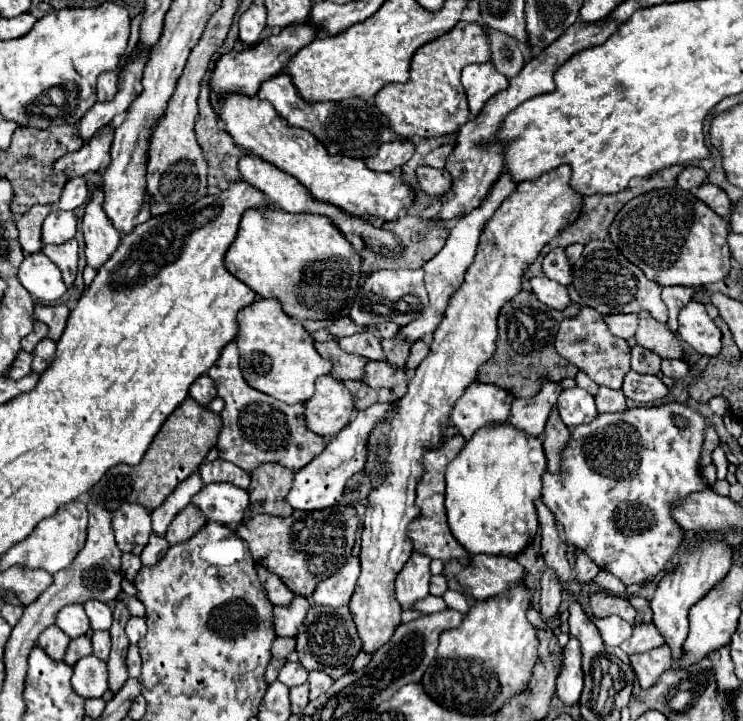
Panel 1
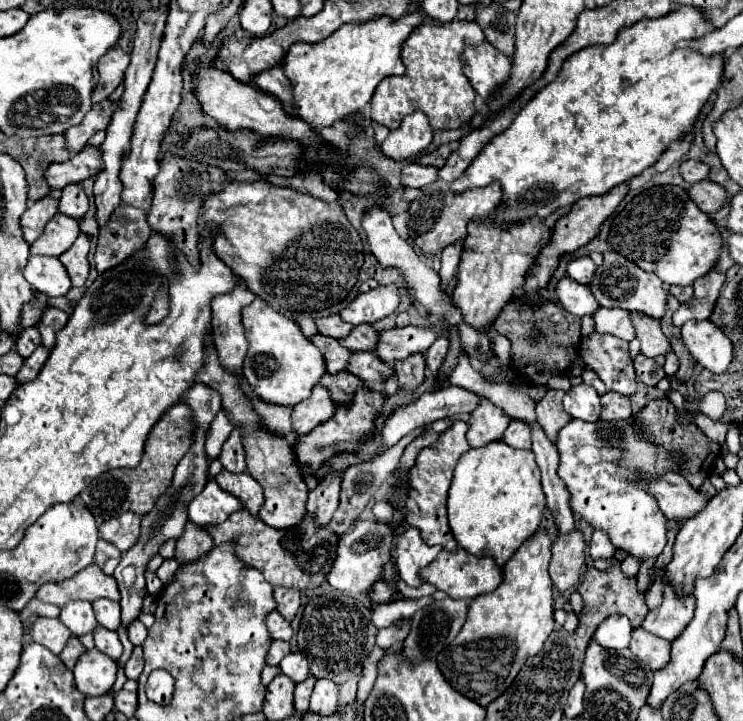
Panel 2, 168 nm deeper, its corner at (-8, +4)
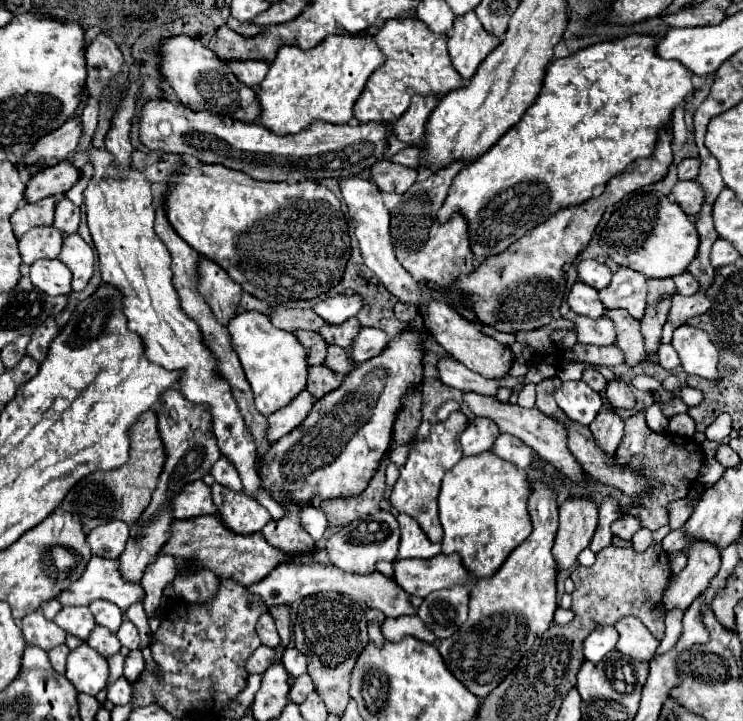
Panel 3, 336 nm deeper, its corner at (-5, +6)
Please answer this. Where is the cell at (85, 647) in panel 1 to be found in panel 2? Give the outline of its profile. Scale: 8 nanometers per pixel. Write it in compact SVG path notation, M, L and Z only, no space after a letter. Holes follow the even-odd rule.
M72 636L70 640L68 640L68 644L64 646L64 650L62 650L62 654L60 654L60 660L64 662L64 666L66 668L74 668L74 664L78 662L78 658L80 658L80 654L84 652L84 646L80 644L80 640L76 638L76 636Z

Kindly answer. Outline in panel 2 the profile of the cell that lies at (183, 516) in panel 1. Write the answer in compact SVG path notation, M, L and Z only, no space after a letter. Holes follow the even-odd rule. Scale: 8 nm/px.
M188 522L184 534L176 540L176 560L180 566L184 566L192 560L200 560L200 556L206 556L212 548L214 544L210 534L204 528Z

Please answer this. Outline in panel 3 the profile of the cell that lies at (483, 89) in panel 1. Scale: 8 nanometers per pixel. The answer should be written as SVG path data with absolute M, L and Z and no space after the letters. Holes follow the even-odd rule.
M467 12L465 16L455 18L455 26L449 34L449 56L453 68L469 80L479 64L499 46L499 38L487 34L477 20L475 12Z

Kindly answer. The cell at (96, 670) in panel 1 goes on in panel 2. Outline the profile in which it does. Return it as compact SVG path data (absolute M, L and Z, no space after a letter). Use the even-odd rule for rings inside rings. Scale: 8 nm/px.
M96 648L84 652L74 666L74 682L76 688L84 696L102 696L106 694L116 680L116 662L100 654Z

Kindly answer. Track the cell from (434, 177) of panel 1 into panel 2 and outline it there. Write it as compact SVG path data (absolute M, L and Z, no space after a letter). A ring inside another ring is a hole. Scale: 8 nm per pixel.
M412 162L412 164L406 164L402 168L402 180L400 180L400 184L404 188L422 188L422 186L434 182L436 174L438 174L436 168L432 168L432 166L420 166L420 164Z

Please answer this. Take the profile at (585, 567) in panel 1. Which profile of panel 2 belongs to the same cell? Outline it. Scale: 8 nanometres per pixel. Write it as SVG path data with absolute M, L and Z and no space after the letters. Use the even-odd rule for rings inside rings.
M594 530L588 548L590 548L592 560L598 560L598 558L612 558L614 552L616 552L616 548L612 548L612 542L608 540L608 534L606 534L606 532L600 532L600 530Z

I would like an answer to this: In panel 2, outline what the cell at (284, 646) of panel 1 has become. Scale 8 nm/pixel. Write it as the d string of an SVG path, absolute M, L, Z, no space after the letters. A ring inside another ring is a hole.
M272 642L268 654L266 654L266 664L270 666L278 666L280 660L290 654L290 644L288 642Z

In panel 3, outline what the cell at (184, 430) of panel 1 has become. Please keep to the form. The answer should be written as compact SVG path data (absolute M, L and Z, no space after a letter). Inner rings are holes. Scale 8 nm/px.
M147 410L145 414L141 414L139 422L131 428L129 460L117 470L95 472L79 480L65 496L61 508L71 514L77 514L85 530L93 530L95 526L101 526L111 520L123 520L131 524L149 506L151 494L159 484L163 466L165 466L165 448L157 428L157 412Z

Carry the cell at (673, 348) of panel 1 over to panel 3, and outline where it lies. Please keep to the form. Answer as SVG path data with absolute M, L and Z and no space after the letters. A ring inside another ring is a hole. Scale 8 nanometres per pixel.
M607 310L609 318L613 318L615 326L617 326L617 342L615 346L619 346L625 352L625 362L629 366L637 366L643 362L645 358L645 338L641 334L641 322L631 318L627 310Z

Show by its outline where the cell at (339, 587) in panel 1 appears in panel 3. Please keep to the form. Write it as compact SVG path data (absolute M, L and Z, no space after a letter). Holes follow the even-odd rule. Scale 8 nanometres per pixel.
M373 512L365 518L353 520L351 524L339 528L329 540L327 540L327 554L329 562L337 566L343 572L353 574L371 574L375 572L375 564L379 560L393 562L397 556L397 542L399 542L399 524L397 518L391 512Z

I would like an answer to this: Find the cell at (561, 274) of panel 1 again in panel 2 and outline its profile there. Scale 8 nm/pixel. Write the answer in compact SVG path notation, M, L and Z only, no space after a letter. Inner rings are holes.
M590 256L576 258L568 264L568 276L574 278L576 282L580 282L580 284L590 284L594 272L596 272L596 264L592 262Z

